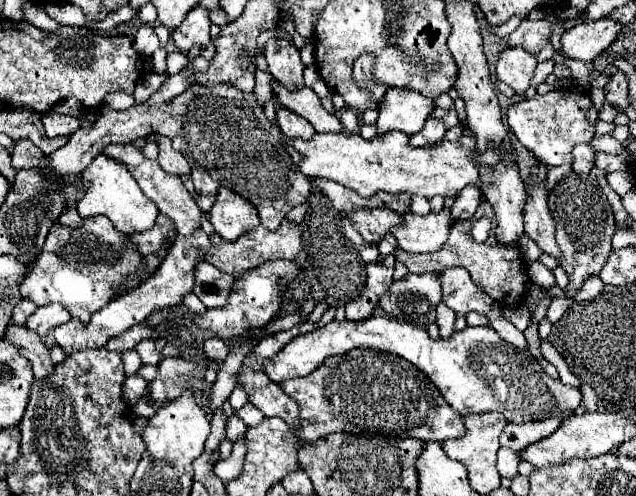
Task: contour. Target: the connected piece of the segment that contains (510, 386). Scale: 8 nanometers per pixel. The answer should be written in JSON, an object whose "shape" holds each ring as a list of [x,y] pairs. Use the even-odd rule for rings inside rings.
{"shape":[[[371,315],[363,321],[331,321],[317,327],[313,333],[299,335],[277,355],[265,361],[263,373],[273,383],[305,377],[319,367],[323,359],[343,355],[357,347],[395,353],[411,361],[435,383],[443,399],[461,415],[499,411],[511,423],[527,423],[541,421],[551,415],[573,415],[581,401],[581,393],[577,389],[551,379],[529,351],[511,347],[491,327],[465,327],[463,331],[453,333],[449,339],[431,339],[425,327],[381,315]]]}

